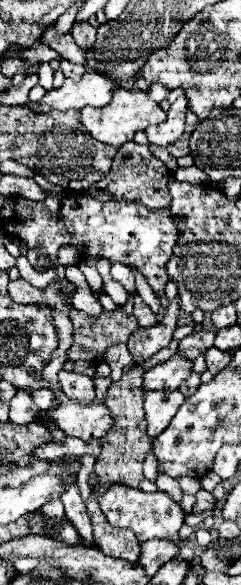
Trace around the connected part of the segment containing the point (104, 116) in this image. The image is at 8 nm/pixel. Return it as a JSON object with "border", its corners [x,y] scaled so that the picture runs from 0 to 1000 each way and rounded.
{"border":[[[481,150],[465,174],[432,185],[373,185],[365,181],[365,185],[332,188],[332,209],[349,212],[365,229],[382,236],[398,236],[432,246],[481,250],[481,253],[498,253],[515,243],[548,239],[573,222],[606,222],[622,212],[664,212],[680,205],[689,205],[689,191],[656,181],[656,174],[614,168],[606,157],[523,154],[523,150]]]}

